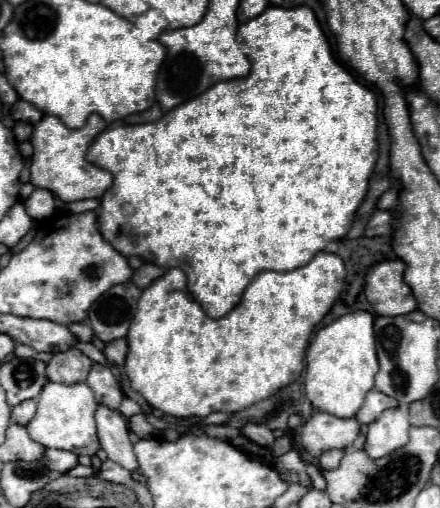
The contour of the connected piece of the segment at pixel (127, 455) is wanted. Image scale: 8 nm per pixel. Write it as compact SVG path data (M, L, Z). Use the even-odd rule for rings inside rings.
M98 404L96 408L96 426L98 426L98 440L102 450L108 454L110 460L124 466L132 472L132 476L138 482L146 482L144 476L138 472L138 460L132 450L132 442L128 438L128 426L124 416L118 410L104 408L104 404Z

